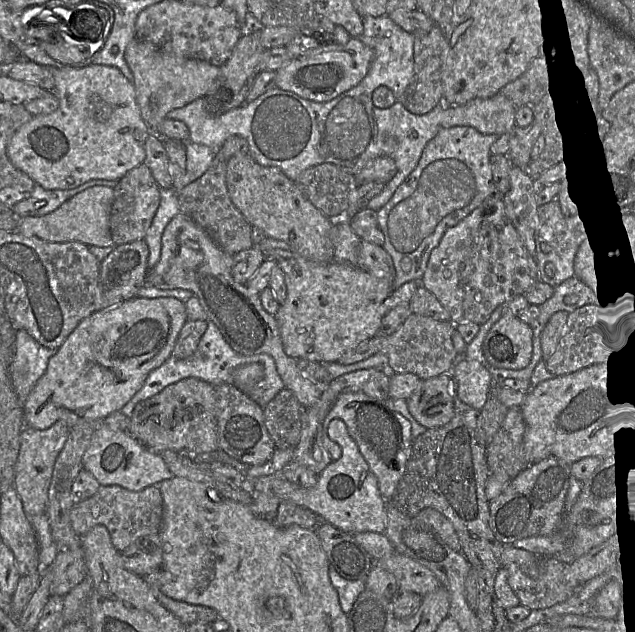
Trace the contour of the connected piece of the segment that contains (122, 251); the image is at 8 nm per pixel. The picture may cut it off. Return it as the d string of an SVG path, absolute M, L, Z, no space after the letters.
M144 239L122 244L100 263L103 309L137 297L147 281L149 248Z

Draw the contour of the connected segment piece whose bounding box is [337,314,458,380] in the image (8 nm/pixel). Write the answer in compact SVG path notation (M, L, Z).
M411 314L401 327L389 336L375 336L359 344L354 350L347 351L337 363L350 365L363 361L375 354L382 353L388 357L388 364L398 374L411 373L422 380L449 374L453 361L458 354L452 341L455 329L452 322L438 321L431 317Z

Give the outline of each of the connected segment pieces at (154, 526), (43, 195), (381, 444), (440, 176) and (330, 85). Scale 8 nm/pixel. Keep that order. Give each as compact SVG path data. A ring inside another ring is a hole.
M118 485L101 486L98 492L75 503L70 511L70 521L77 535L83 537L96 525L105 526L114 547L123 551L141 537L160 534L163 523L164 504L159 486L150 486L142 491L130 491Z
M93 179L73 189L65 190L46 190L40 184L36 183L31 193L30 199L37 199L36 216L44 216L59 208L64 202L93 186L106 186L114 188L117 185L116 180Z
M363 391L340 395L325 418L322 431L322 442L332 462L342 456L341 447L330 439L328 433L329 425L334 419L344 422L349 435L376 476L382 497L391 501L411 454L414 439L410 421L395 411L391 398L379 400L367 396Z
M459 126L451 128L440 128L433 139L431 139L425 146L420 160L416 168L412 173L405 179L405 181L396 189L391 199L377 211L377 221L380 230L384 235L384 244L382 245L383 249L388 252L392 257L394 268L395 268L395 278L393 281L393 288L398 289L402 285L410 281L420 281L426 271L427 264L431 255L431 252L439 245L444 233L451 227L456 226L469 214L471 214L475 209L480 207L482 203L489 197L497 195L496 187L493 182L493 176L490 166L490 148L497 141L499 136L497 135L486 135L482 134L476 129L468 126ZM408 258L412 264L412 270L409 273L403 271L401 263L402 261Z
M351 37L344 45L327 43L310 49L292 41L285 47L288 61L276 70L276 87L315 102L330 101L356 86L368 73L374 56L359 37Z

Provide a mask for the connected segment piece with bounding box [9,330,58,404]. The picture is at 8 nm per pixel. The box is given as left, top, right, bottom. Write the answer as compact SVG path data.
M25 330L16 332L15 353L9 366L9 376L22 404L45 374L48 362L57 350L42 346Z

